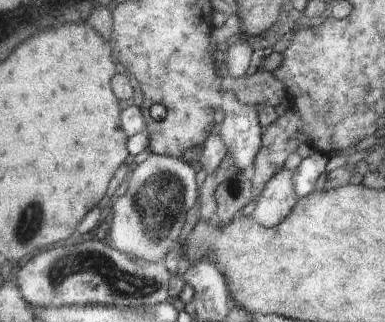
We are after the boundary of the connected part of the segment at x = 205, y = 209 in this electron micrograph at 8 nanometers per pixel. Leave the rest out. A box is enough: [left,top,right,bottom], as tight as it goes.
[200,156,233,223]

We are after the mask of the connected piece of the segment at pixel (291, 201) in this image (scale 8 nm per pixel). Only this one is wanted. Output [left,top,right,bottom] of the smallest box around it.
[251,168,298,228]

